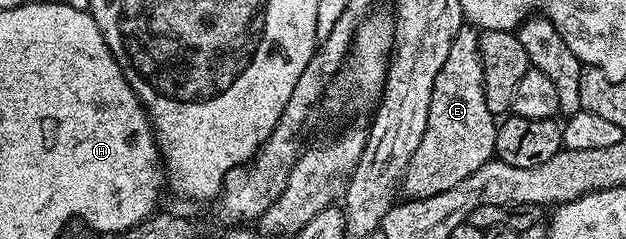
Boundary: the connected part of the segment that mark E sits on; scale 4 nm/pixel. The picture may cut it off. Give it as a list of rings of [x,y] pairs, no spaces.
[[[473,26],[461,27],[452,41],[452,49],[448,49],[444,66],[440,68],[440,73],[436,73],[436,85],[432,85],[432,105],[428,105],[427,128],[420,145],[408,161],[401,181],[401,190],[409,199],[427,199],[436,193],[452,189],[453,185],[460,185],[464,177],[472,177],[480,165],[495,158],[494,146],[499,124],[496,116],[488,109],[488,101],[484,97],[484,69],[480,61],[478,36],[479,32]]]

